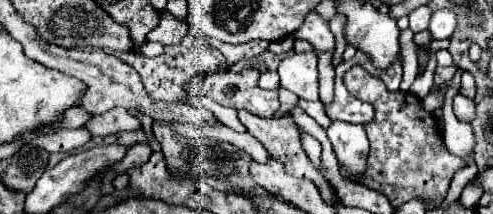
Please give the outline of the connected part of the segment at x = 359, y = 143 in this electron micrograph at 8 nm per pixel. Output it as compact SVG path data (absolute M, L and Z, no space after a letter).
M333 121L327 129L327 135L333 143L339 165L347 171L347 177L361 183L361 179L365 177L369 153L369 139L365 135L365 129L361 125Z

